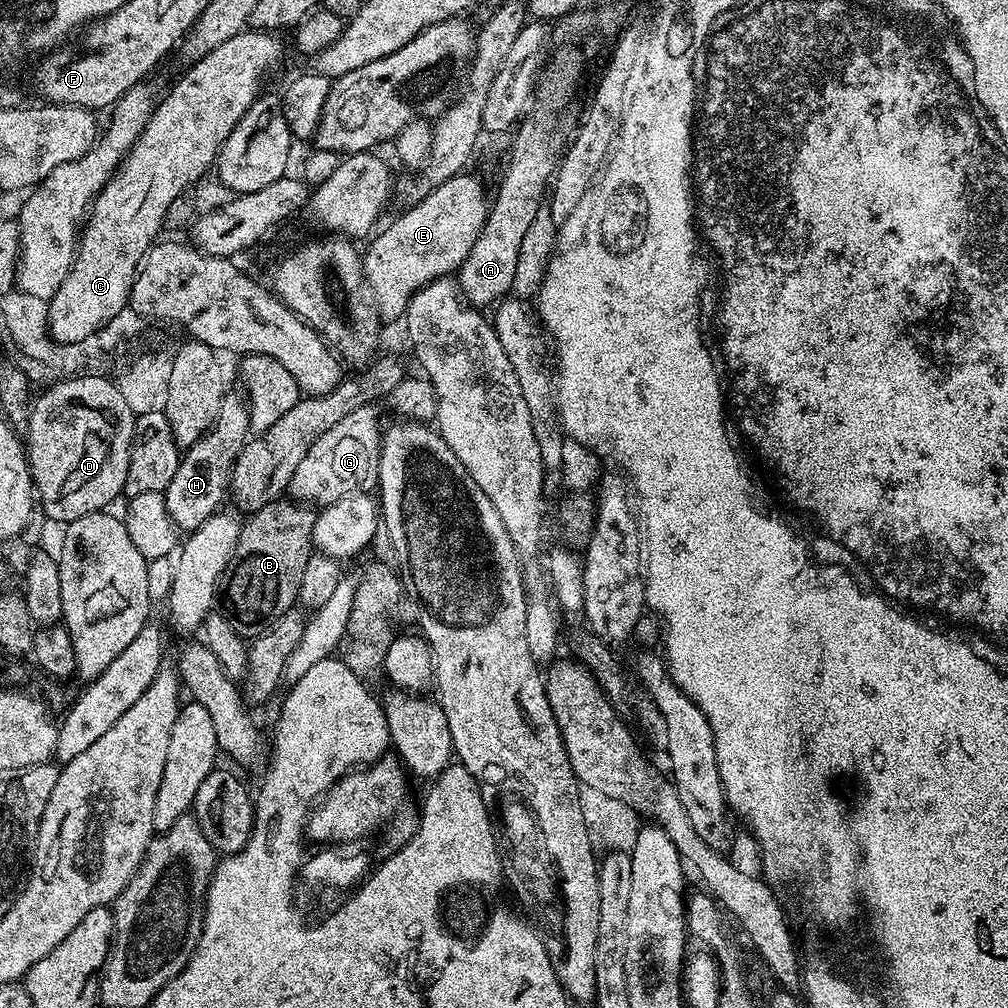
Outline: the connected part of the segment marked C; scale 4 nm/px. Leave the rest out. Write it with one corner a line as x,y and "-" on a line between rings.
245,30
234,34
234,38
230,38
230,42
222,42
222,46
210,50
210,54
206,54
206,58
202,58
198,62
187,65
183,70
184,77
169,90
165,96
152,109
152,116
140,137
134,142
131,150
124,155
120,162
120,167
106,182
106,186
98,193
96,199
92,202
92,207
88,209
86,221
82,226
82,231
78,237
76,245
76,257
72,263
70,274
66,274
66,282
62,282
62,286
52,295
52,299
48,303
48,334
60,344
80,343
94,335
100,328
106,327
107,323
114,318
115,315
129,307
132,298
132,283
136,277
140,261
144,255
148,253
149,248
157,243
158,237
161,235
164,219
166,218
166,210
170,206
170,202
174,202
174,198
178,198
178,194
189,191
193,186
199,185
201,181
209,175
210,169
216,163
216,156
222,150
222,146
226,142
226,138
230,138
230,134
234,130
234,126
238,126
238,122
242,118
242,114
246,114
246,110
250,110
250,106
255,102
257,96
261,95
260,79
263,78
267,68
272,67
280,60
280,55
284,52
284,44
279,40
279,35
262,32
259,30

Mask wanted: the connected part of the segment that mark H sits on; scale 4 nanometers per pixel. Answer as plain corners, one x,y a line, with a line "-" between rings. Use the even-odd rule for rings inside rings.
229,391
222,398
215,422
204,436
186,448
174,478
170,478
170,486
163,492
166,510
181,533
195,532
223,505
220,503
230,492
232,467
249,439
248,405
239,391

